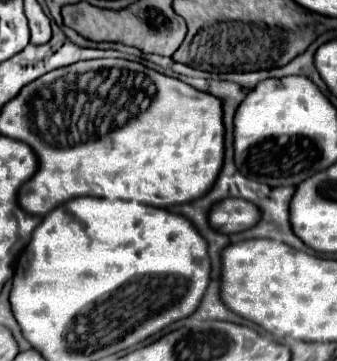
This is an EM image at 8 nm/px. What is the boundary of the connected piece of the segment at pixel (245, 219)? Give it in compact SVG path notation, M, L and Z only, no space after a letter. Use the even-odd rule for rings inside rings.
M226 198L210 210L210 224L222 234L244 232L250 226L256 226L258 218L262 218L258 206L240 198Z

